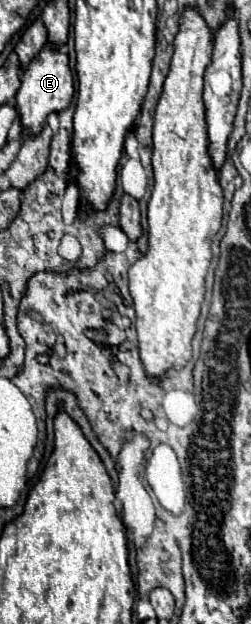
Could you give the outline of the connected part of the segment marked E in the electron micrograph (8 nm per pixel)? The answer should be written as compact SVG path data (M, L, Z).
M46 43L42 53L38 53L38 57L34 57L34 61L28 65L28 69L20 75L20 83L22 85L16 93L16 109L20 115L20 123L22 123L24 135L36 137L44 129L48 115L64 111L70 105L70 99L74 95L68 55L60 53L50 43Z

